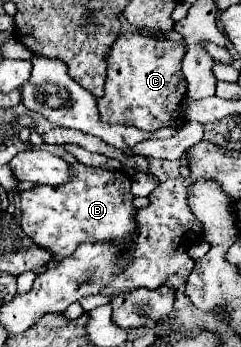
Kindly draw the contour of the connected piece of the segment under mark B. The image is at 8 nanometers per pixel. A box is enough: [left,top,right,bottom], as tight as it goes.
[22,162,136,260]

